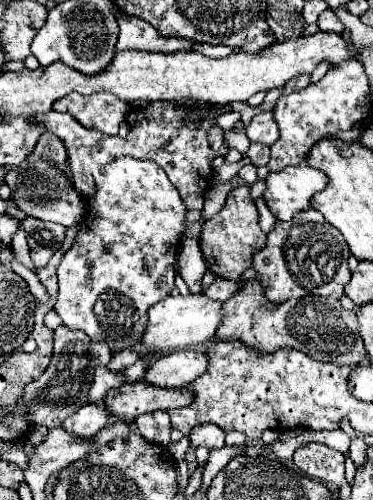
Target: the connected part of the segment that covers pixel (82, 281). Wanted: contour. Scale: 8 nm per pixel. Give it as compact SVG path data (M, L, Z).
M118 158L96 170L94 180L96 194L88 200L88 216L77 225L74 244L58 266L60 292L54 310L72 330L84 330L94 342L104 342L112 352L120 352L140 342L148 320L148 308L166 298L174 288L176 254L184 232L186 206L166 172L152 160Z

